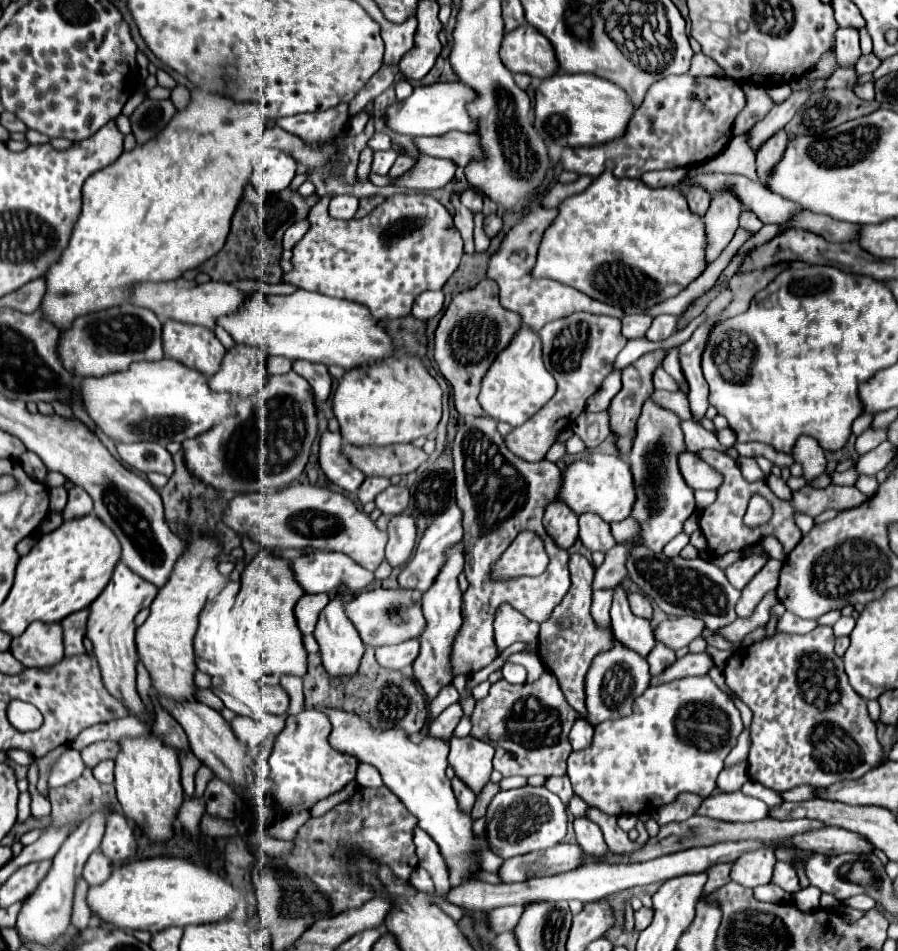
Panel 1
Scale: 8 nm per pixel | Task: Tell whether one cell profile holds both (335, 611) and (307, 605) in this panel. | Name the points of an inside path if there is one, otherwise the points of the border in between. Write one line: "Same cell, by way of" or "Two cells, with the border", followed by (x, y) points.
Two cells, with the border (313, 635), (320, 614), (322, 613), (322, 610), (324, 610), (324, 608), (328, 605), (329, 593)

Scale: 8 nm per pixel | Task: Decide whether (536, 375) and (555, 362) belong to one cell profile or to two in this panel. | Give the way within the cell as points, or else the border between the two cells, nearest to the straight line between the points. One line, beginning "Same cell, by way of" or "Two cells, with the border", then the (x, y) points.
Two cells, with the border (512, 428), (522, 426), (524, 422), (527, 422), (534, 416), (556, 394), (557, 382), (545, 367), (542, 339), (538, 333)

